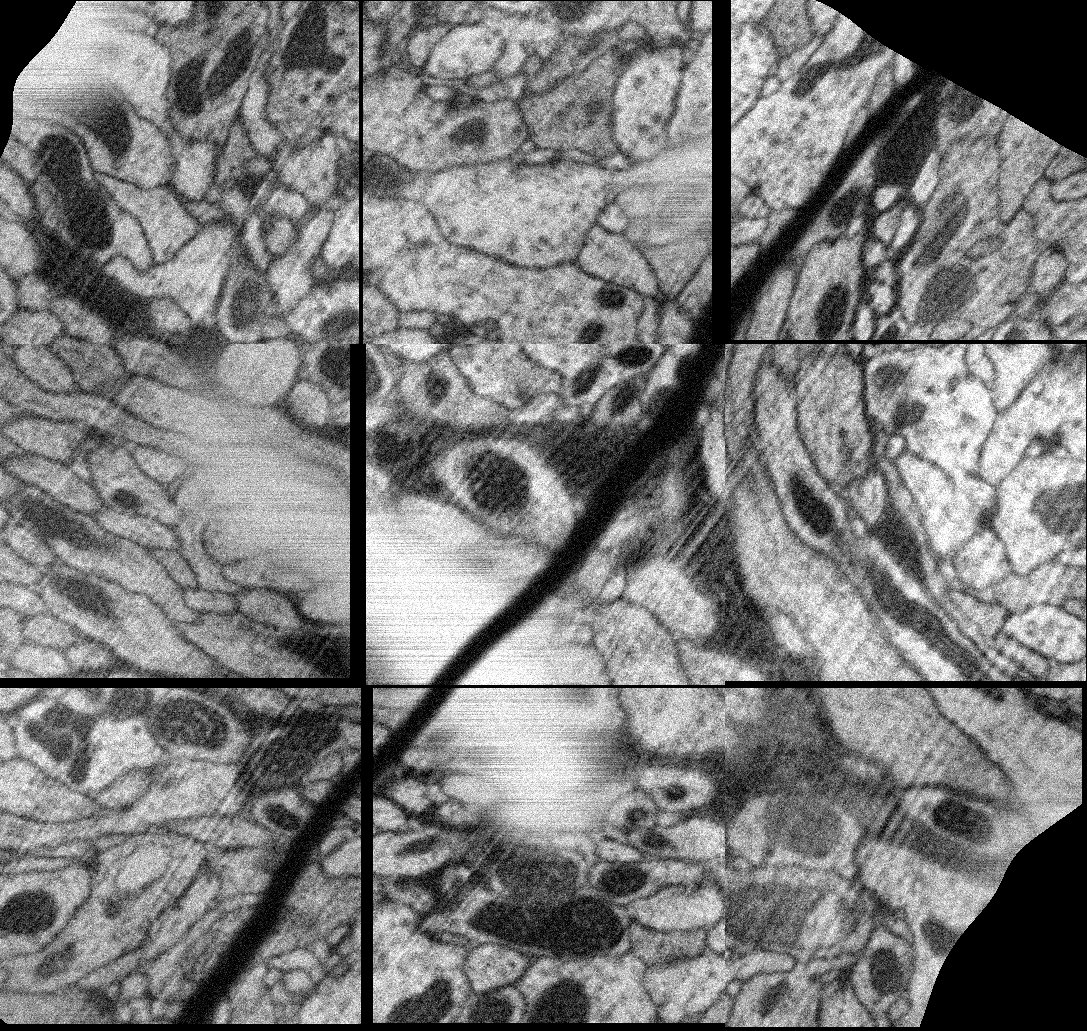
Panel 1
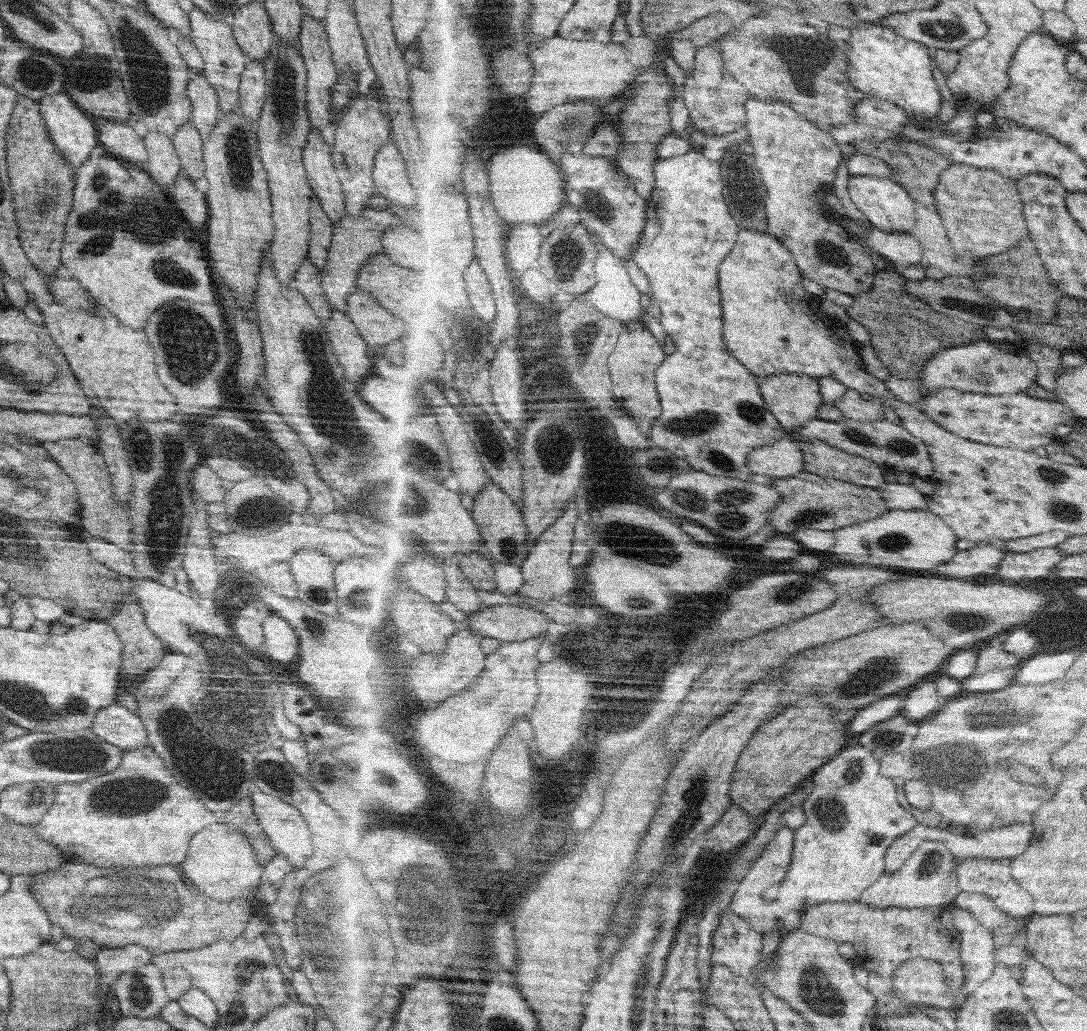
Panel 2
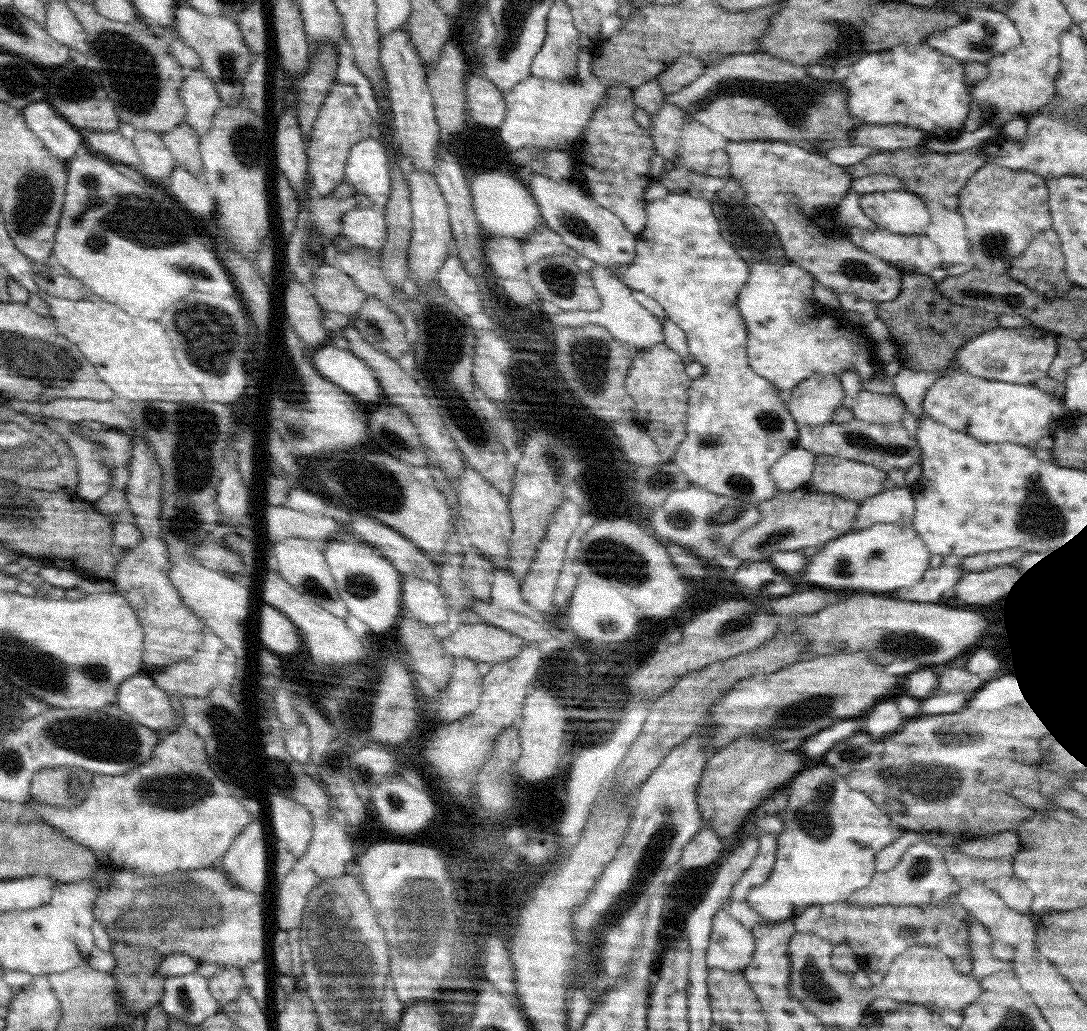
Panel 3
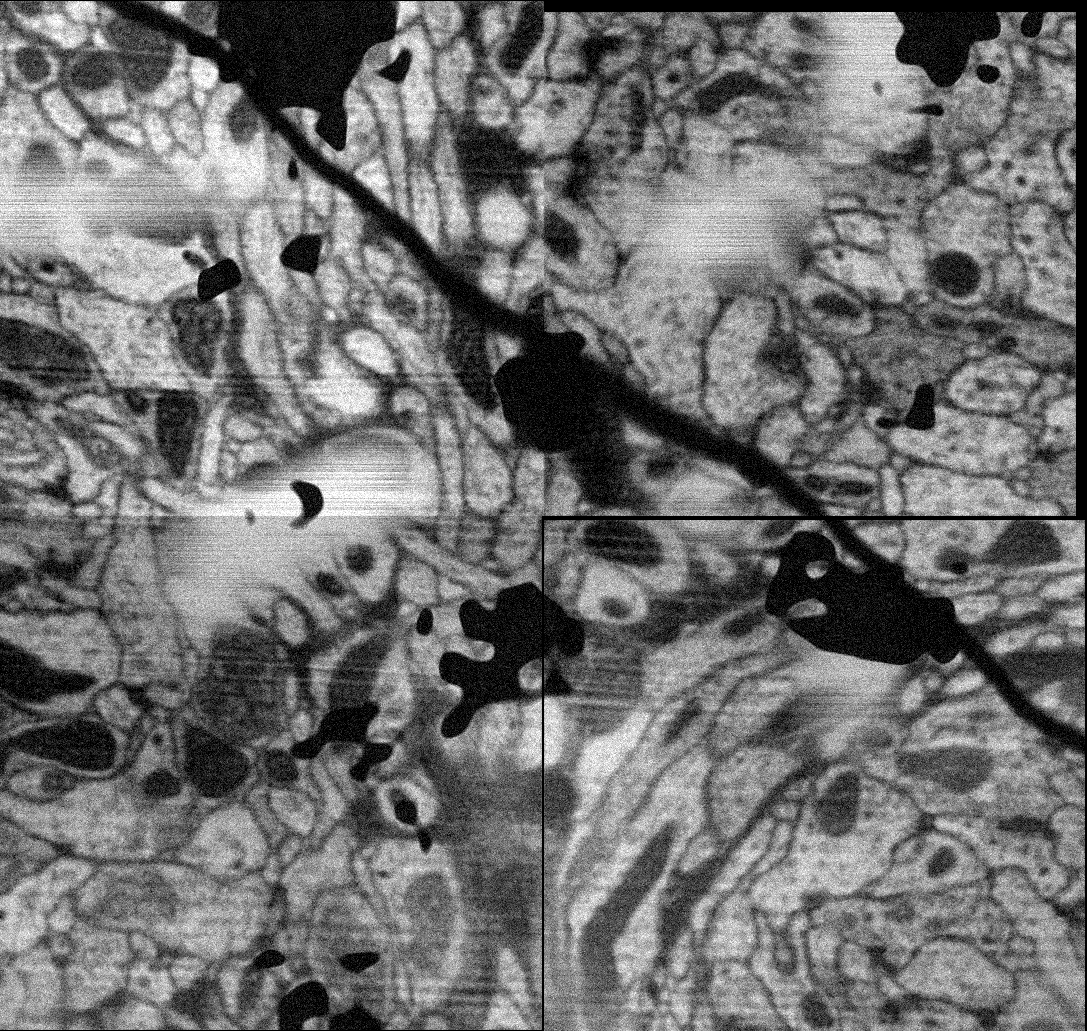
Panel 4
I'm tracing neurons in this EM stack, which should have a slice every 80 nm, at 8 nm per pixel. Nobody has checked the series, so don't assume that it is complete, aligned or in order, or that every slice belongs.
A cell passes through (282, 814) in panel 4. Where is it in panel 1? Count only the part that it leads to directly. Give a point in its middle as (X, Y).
(674, 907)

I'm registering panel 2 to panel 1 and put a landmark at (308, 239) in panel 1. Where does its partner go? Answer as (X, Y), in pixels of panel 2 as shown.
(655, 142)

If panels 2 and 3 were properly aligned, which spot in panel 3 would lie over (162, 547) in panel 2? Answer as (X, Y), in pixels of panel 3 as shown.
(187, 523)

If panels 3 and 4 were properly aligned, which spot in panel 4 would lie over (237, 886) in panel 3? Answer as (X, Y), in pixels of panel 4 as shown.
(198, 880)

